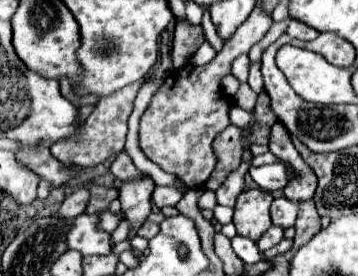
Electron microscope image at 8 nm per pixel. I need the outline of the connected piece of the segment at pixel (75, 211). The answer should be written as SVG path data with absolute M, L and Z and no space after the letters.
M79 188L63 200L57 216L71 220L71 218L79 216L79 212L85 212L85 206L87 206L87 188Z

